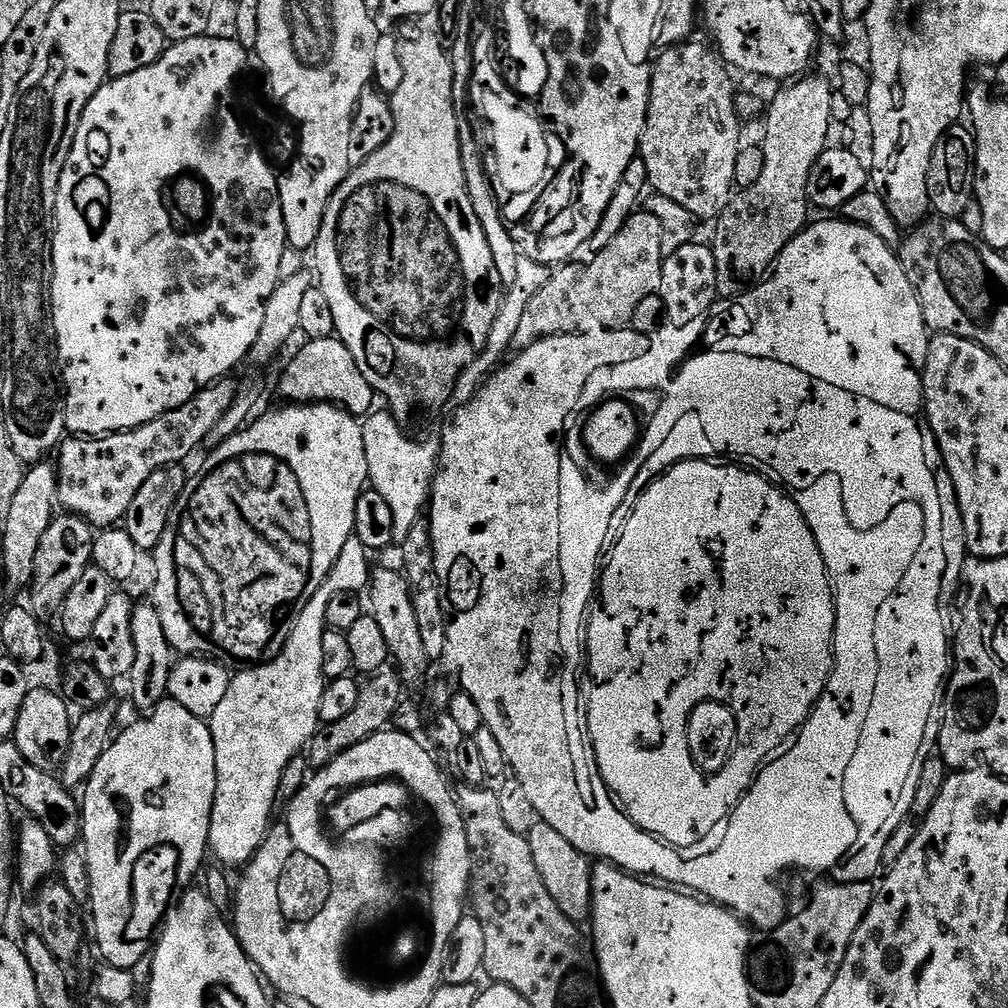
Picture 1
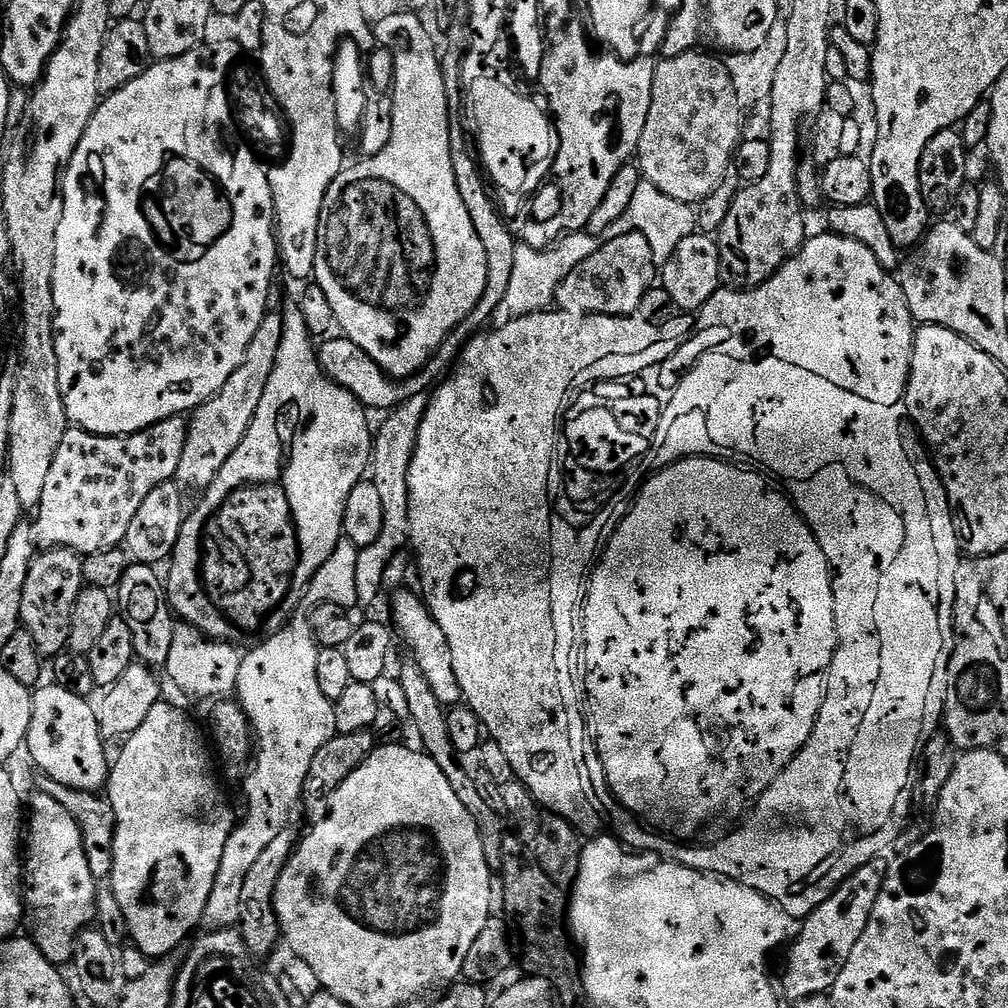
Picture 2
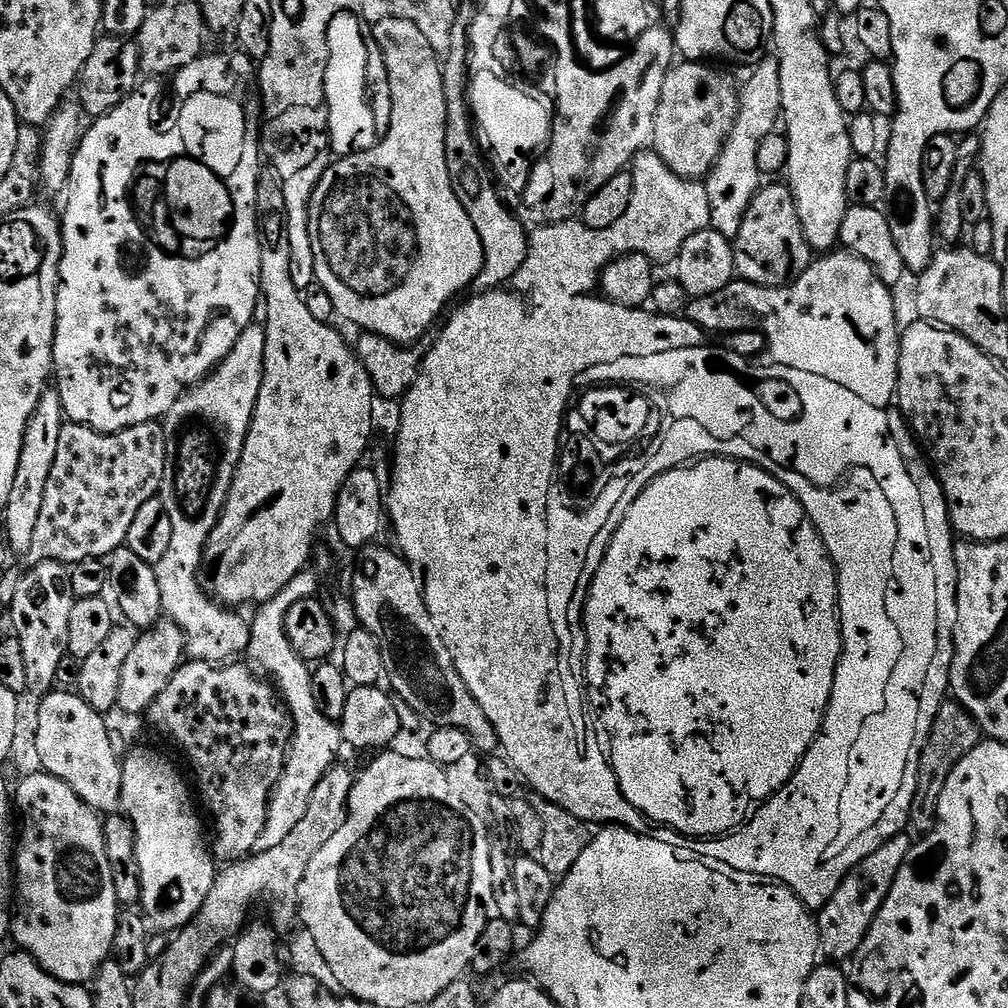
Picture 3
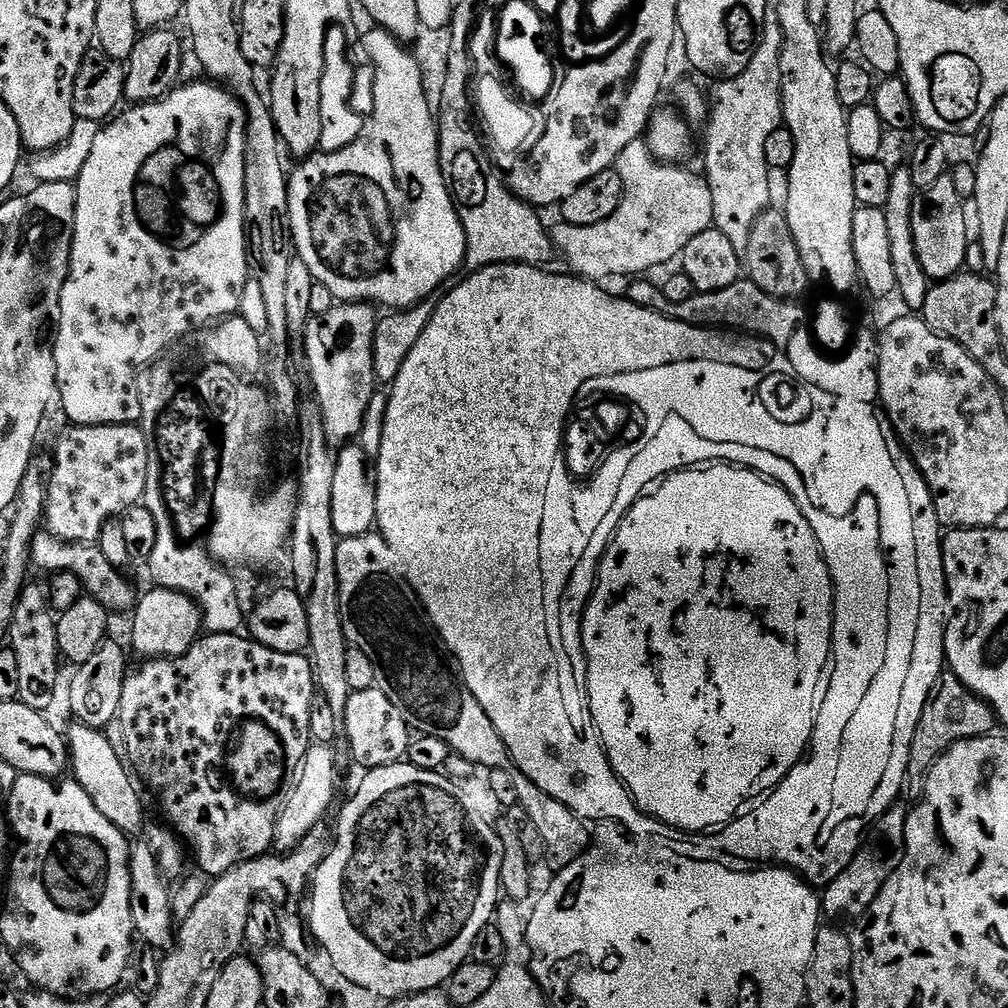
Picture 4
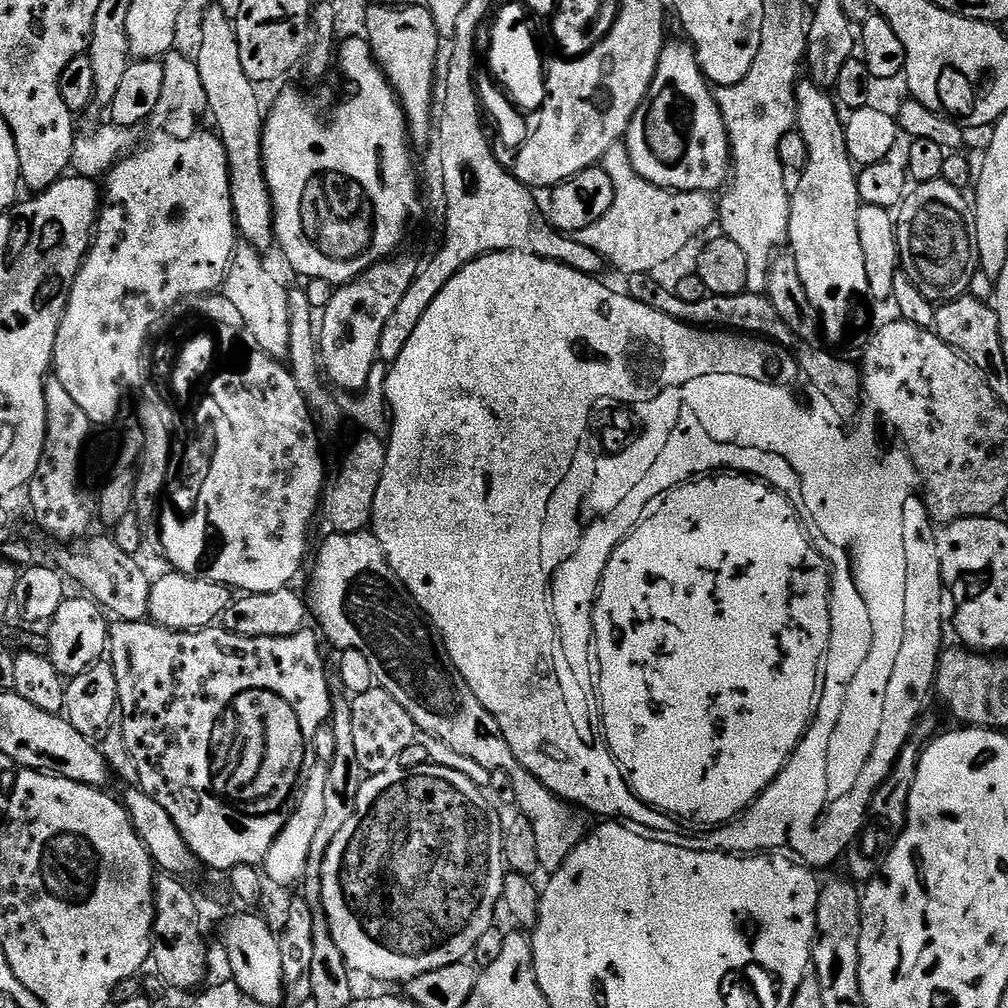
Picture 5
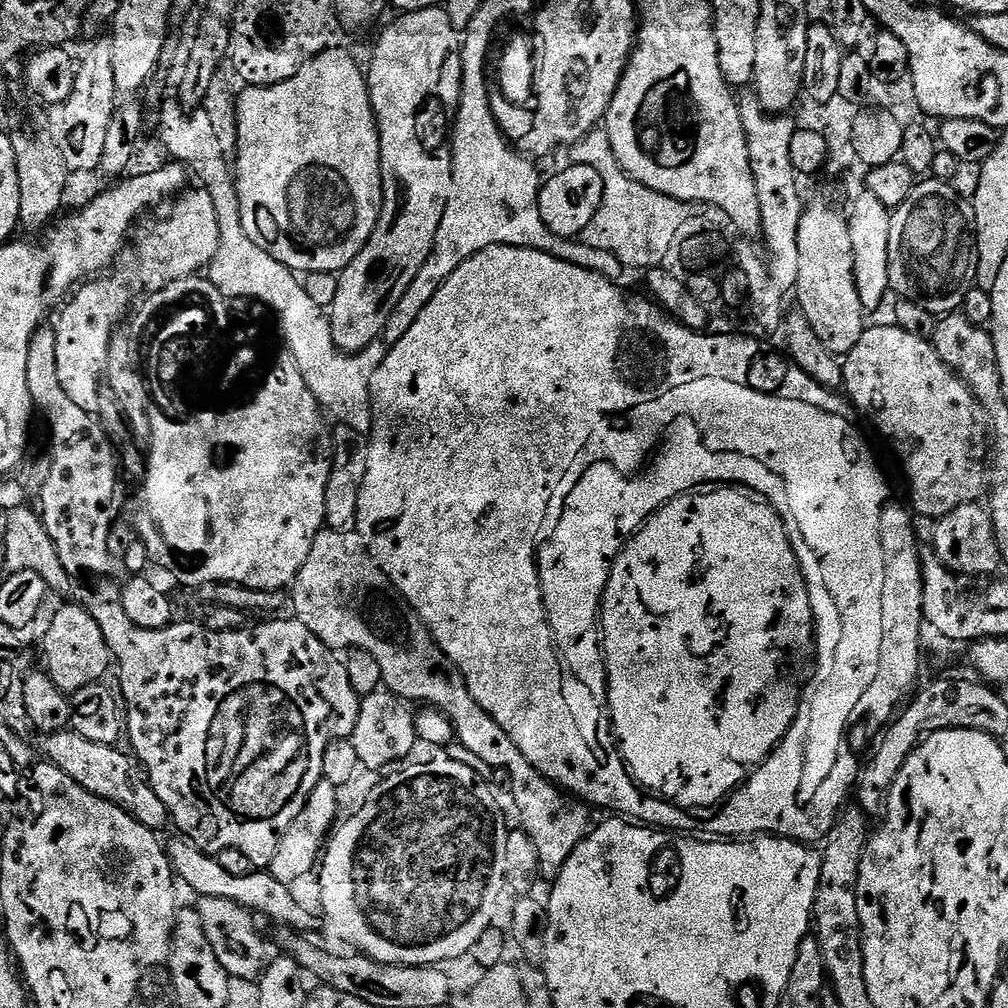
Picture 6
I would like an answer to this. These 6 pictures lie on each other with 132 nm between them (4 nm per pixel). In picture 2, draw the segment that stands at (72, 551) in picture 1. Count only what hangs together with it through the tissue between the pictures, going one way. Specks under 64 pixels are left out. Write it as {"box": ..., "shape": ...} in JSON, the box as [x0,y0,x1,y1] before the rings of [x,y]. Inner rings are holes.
{"box":[20,548,85,658],"shape":[[[50,548],[41,551],[36,559],[33,560],[32,565],[30,566],[30,574],[26,574],[26,586],[22,590],[22,614],[20,615],[20,622],[23,631],[28,632],[30,638],[34,638],[34,646],[40,651],[41,657],[55,658],[68,648],[68,639],[70,638],[70,618],[74,614],[74,602],[78,602],[78,594],[85,586],[84,561],[77,553],[70,551],[69,548]]]}

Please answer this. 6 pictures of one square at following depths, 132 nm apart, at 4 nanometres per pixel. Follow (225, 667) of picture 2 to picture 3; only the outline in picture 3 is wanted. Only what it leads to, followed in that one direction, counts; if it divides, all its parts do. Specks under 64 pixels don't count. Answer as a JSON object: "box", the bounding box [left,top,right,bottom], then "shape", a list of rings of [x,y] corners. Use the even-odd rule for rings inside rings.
{"box":[154,527,252,666],"shape":[[[211,527],[180,528],[170,530],[170,547],[154,566],[158,578],[158,590],[162,594],[163,615],[182,630],[187,655],[217,666],[232,662],[239,654],[247,653],[252,637],[252,625],[239,616],[239,611],[217,602],[202,583],[204,547],[212,533]]]}

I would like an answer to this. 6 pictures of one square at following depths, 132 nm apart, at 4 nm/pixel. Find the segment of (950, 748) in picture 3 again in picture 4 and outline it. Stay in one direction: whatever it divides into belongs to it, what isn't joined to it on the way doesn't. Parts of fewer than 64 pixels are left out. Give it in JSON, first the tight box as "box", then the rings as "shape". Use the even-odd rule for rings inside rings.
{"box":[908,672,997,797],"shape":[[[951,672],[941,675],[932,689],[923,716],[915,731],[914,742],[911,743],[910,762],[908,763],[908,790],[921,797],[924,793],[928,773],[943,752],[962,740],[973,740],[979,736],[987,736],[997,727],[996,713],[992,711],[988,701],[980,699],[968,689],[964,683]]]}

